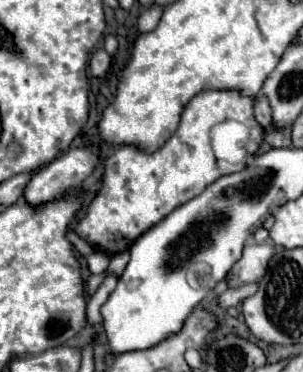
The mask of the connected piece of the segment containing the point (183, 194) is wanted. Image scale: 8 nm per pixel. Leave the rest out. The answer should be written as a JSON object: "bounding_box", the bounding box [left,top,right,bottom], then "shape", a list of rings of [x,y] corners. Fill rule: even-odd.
{"bounding_box":[75,89,265,255],"shape":[[[235,89],[201,91],[187,103],[177,131],[165,141],[163,147],[153,153],[145,153],[133,145],[119,147],[111,157],[107,157],[101,191],[91,201],[87,215],[75,223],[75,231],[107,255],[125,251],[139,235],[167,217],[175,205],[183,205],[183,201],[197,197],[215,179],[244,169],[245,161],[227,163],[215,159],[209,145],[209,131],[215,123],[225,119],[241,121],[249,125],[249,143],[245,147],[247,156],[255,154],[265,137],[263,127],[253,115],[255,101],[257,97],[247,97]]]}

